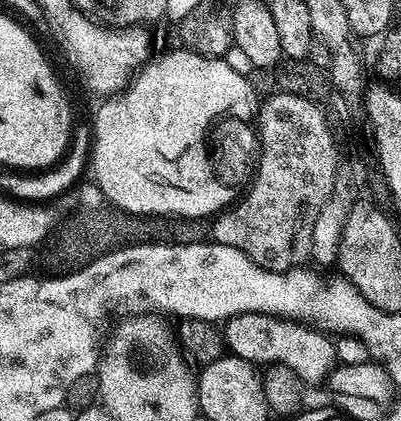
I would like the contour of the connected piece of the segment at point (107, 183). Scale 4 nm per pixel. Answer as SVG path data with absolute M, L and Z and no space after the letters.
M178 50L179 52L163 52L160 56L152 55L150 59L146 61L131 76L129 83L122 90L108 95L106 97L107 100L103 105L100 106L99 109L95 112L95 122L93 121L93 147L90 150L89 157L89 168L92 172L95 171L95 176L93 176L94 183L99 185L101 191L104 192L105 198L109 200L111 204L115 204L121 211L129 212L135 216L141 217L214 217L216 214L224 211L232 202L227 199L227 188L219 188L219 184L215 184L215 180L211 180L211 172L207 172L207 156L203 156L203 124L208 124L207 120L211 120L211 116L215 116L215 112L239 112L239 116L247 116L247 112L250 112L252 115L256 115L257 109L261 103L260 97L256 96L254 92L254 88L251 85L250 79L248 77L242 76L241 74L237 74L237 70L233 70L233 66L229 66L226 62L226 59L216 58L214 56L202 56L201 54L197 54L196 52L188 52L186 50Z

